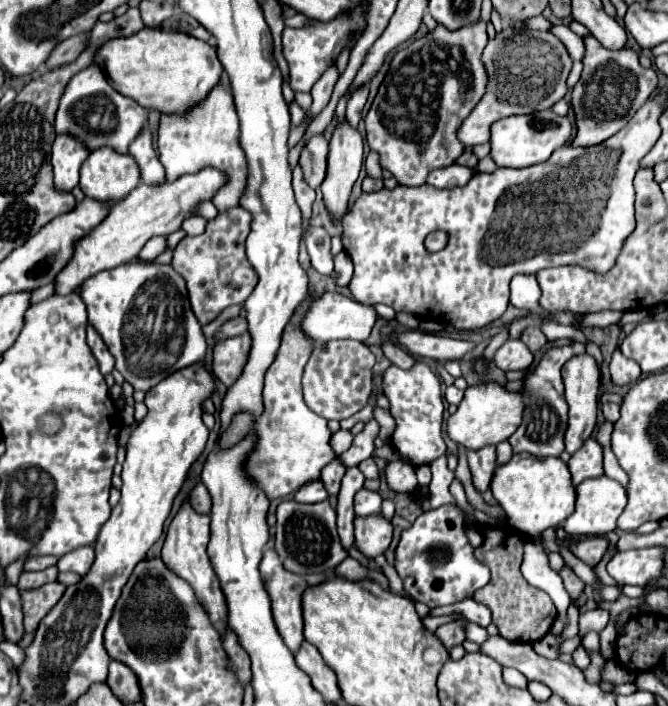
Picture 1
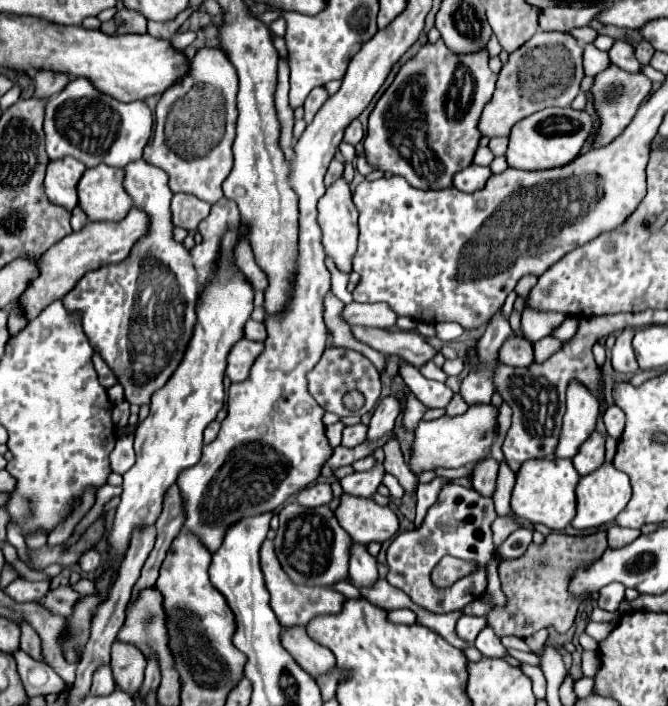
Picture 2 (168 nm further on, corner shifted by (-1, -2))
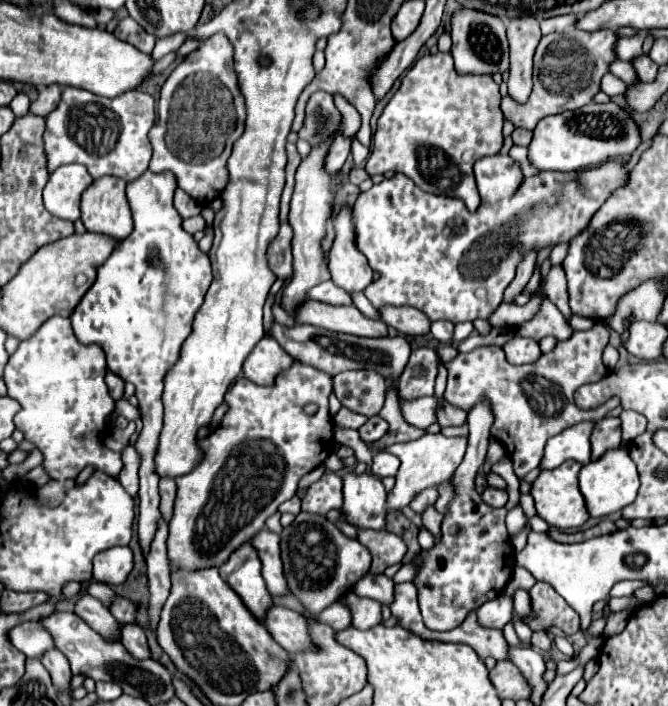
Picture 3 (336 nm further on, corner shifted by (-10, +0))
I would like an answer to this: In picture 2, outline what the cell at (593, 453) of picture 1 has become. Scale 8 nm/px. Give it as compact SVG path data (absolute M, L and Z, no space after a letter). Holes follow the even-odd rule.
M593 432L579 448L577 456L573 458L575 470L585 476L589 472L593 472L595 468L599 468L605 462L605 436L601 432Z

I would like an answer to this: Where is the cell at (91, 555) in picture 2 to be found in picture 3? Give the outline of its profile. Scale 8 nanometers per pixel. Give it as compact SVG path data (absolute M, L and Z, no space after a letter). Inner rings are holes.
M114 546L94 556L94 580L104 584L122 584L132 570L132 550Z

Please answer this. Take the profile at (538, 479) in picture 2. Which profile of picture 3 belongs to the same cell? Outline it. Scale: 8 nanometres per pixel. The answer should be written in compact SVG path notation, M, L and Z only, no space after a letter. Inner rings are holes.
M568 460L562 466L554 470L542 470L540 476L532 482L532 498L534 506L538 510L538 516L546 520L552 528L558 530L570 530L570 528L580 528L588 520L588 512L584 506L584 496L578 490L578 474L580 474L582 464L576 460Z

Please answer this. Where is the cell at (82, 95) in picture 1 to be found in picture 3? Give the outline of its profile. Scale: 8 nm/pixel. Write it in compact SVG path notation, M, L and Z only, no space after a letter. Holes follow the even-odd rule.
M66 86L60 104L46 116L44 148L48 168L54 172L58 166L76 162L84 164L92 178L112 174L126 182L136 180L152 158L148 132L154 120L154 98L142 90L130 90L116 98L102 98L84 88Z

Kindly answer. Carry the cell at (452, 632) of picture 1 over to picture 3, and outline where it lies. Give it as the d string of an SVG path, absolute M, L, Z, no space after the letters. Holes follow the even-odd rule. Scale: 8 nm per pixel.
M500 594L498 598L488 600L478 608L478 624L482 628L502 630L504 624L510 620L510 614L512 614L512 598Z

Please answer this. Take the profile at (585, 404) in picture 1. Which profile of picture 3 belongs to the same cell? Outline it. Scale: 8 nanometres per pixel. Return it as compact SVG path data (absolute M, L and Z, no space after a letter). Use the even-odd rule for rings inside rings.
M584 420L550 438L542 458L542 468L556 468L566 460L576 460L580 464L590 462L590 434L596 422Z

